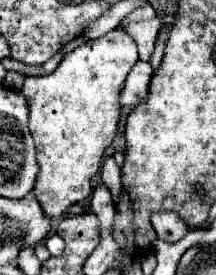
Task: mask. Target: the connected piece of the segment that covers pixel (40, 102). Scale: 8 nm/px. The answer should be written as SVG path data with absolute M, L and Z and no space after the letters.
M116 28L68 52L56 72L24 80L20 92L28 104L28 128L36 142L40 164L32 192L50 220L62 220L68 206L90 196L90 180L116 134L120 116L118 94L136 60L136 42Z

